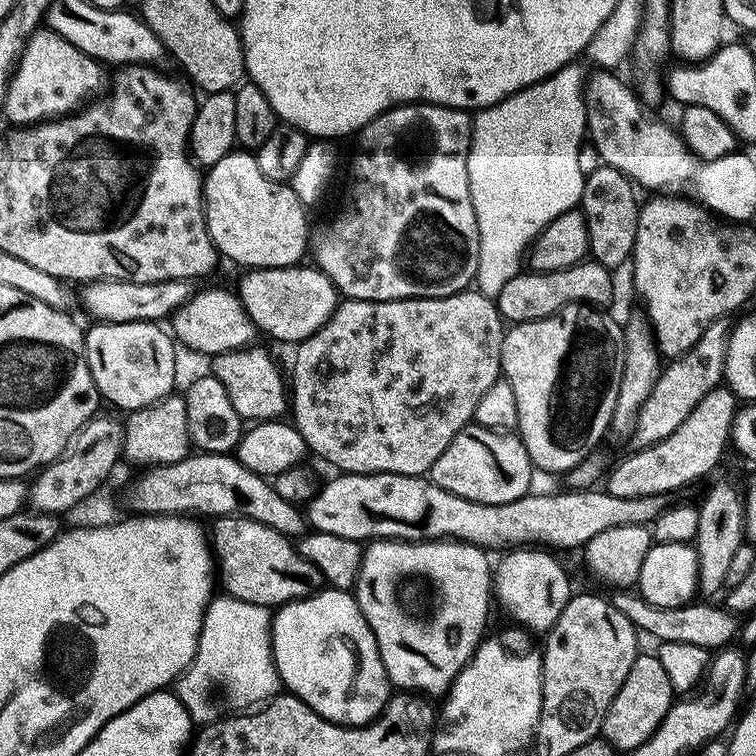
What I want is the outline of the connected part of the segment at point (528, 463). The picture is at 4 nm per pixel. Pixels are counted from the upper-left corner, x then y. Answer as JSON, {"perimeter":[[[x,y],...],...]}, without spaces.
{"perimeter":[[[469,426],[458,434],[458,438],[454,438],[454,442],[450,442],[446,454],[438,458],[430,479],[442,490],[470,502],[502,506],[518,502],[533,491],[532,472],[532,459],[519,435]]]}

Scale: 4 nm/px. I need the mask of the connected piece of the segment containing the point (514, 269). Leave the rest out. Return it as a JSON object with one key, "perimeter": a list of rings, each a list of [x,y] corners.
{"perimeter":[[[579,63],[566,65],[561,72],[554,74],[549,80],[542,81],[541,84],[530,86],[518,94],[514,94],[508,100],[494,105],[492,108],[483,109],[475,117],[472,130],[472,153],[468,159],[468,173],[470,174],[470,186],[466,190],[467,195],[471,196],[474,202],[474,214],[478,218],[478,230],[480,231],[480,265],[476,275],[476,284],[478,290],[489,298],[499,298],[502,290],[506,290],[506,282],[510,282],[514,277],[521,275],[522,268],[520,263],[525,263],[529,255],[532,243],[554,222],[554,218],[562,218],[562,214],[575,212],[580,208],[580,199],[584,193],[585,177],[582,174],[581,167],[578,166],[578,156],[581,148],[586,144],[588,136],[588,101],[586,99],[586,75],[580,69]]]}

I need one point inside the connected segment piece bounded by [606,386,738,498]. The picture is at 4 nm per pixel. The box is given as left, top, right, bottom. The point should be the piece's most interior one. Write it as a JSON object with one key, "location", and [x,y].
{"location":[694,450]}

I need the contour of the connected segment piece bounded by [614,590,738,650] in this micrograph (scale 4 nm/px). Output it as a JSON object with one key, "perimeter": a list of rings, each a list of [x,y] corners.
{"perimeter":[[[624,590],[615,597],[614,603],[626,618],[641,633],[649,632],[660,644],[686,643],[707,650],[721,650],[729,647],[738,636],[737,617],[727,607],[715,608],[712,602],[693,602],[683,608],[659,608],[646,602],[639,591]]]}

